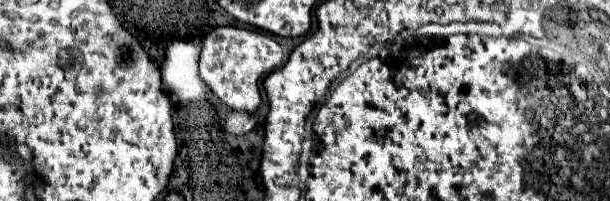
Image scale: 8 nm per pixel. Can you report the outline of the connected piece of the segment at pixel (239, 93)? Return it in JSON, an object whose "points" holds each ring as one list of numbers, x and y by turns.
{"points":[[236,25,218,26,214,28,202,42,200,52,200,78,210,86,210,90,232,110,226,128,228,130,252,130,256,124,256,116,262,106,260,94,260,78,262,74,270,74,284,60,284,48,272,40,268,34,262,34,252,28,236,27]]}

